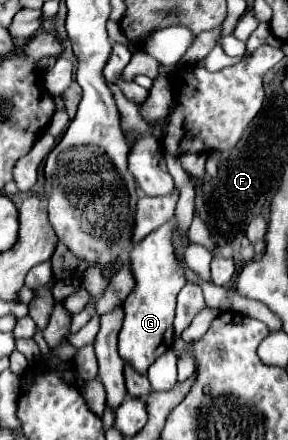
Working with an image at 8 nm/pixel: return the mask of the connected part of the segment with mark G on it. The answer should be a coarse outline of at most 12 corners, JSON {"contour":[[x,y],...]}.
{"contour":[[172,223],[130,251],[118,353],[136,371],[172,347],[186,285]]}

